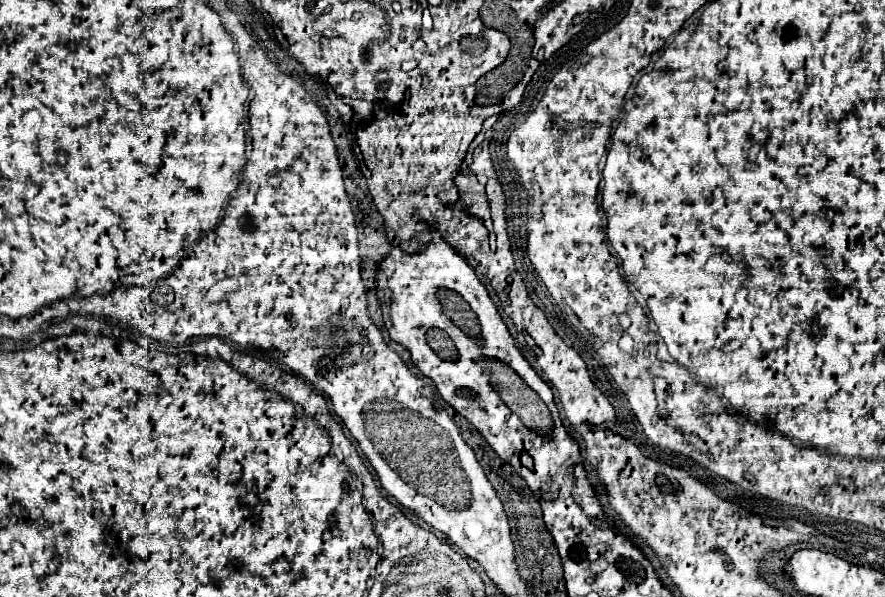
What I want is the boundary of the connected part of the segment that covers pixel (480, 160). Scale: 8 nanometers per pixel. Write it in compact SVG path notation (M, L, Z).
M486 133L486 139L479 144L473 152L473 162L471 162L471 172L476 176L478 182L485 188L490 182L496 179L496 173L493 167L491 156L489 153L489 140L491 140L491 133Z

